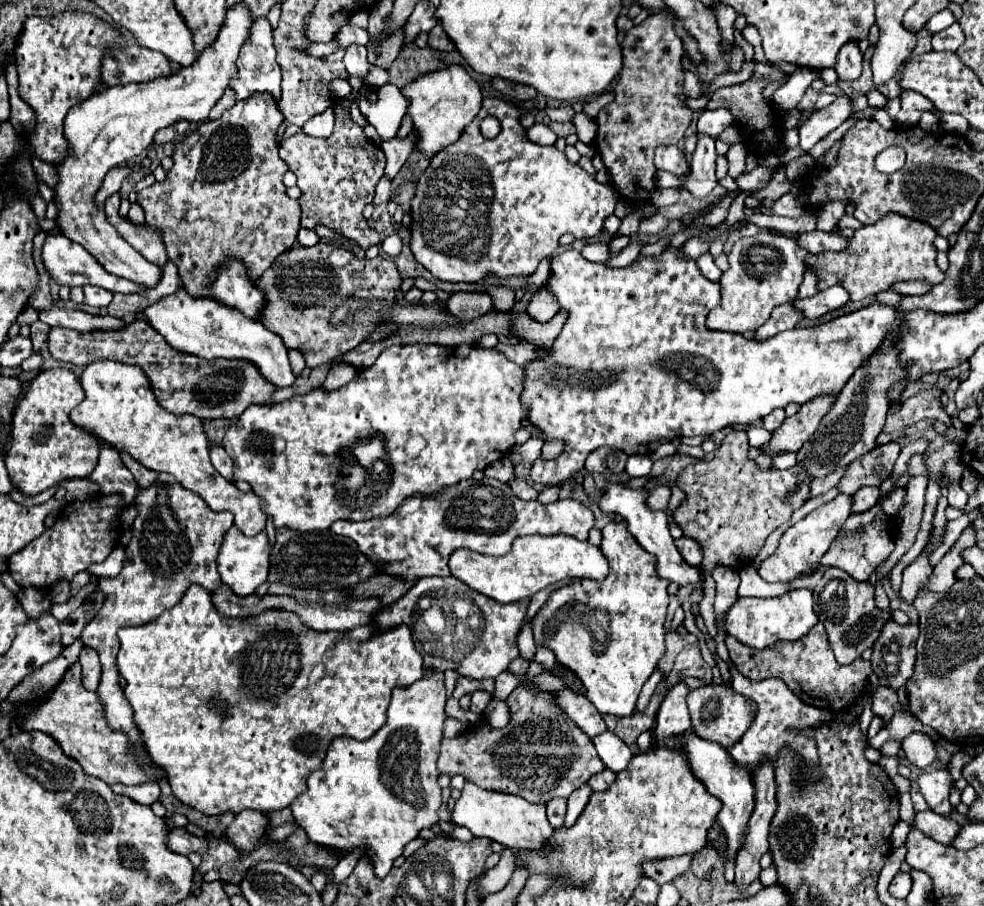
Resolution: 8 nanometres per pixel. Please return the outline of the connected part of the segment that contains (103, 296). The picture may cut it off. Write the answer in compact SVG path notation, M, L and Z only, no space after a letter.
M85 285L85 303L93 305L93 307L107 307L111 303L111 293L101 289L101 287L93 287L93 285Z

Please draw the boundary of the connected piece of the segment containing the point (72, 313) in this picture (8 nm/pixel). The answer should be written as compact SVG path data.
M55 303L49 311L39 311L39 319L51 327L67 327L77 331L115 331L127 327L123 319L111 315L91 315L75 309L59 309Z

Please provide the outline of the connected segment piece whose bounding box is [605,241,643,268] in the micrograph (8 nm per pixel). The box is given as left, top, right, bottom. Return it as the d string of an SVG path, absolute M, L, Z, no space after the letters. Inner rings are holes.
M633 242L627 247L625 247L617 256L612 257L605 263L608 267L626 267L629 266L640 253L640 248L642 248L641 242Z

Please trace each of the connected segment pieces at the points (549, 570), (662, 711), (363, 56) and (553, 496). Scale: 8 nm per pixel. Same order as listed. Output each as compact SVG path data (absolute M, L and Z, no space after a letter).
M529 535L521 537L513 543L511 551L503 557L481 555L471 549L457 549L449 557L451 575L461 579L465 585L475 591L499 601L513 603L519 599L533 597L541 589L563 581L567 577L585 577L585 579L605 579L607 575L607 559L599 547L593 547L589 541L577 541L569 535Z
M679 683L663 699L663 703L657 711L655 729L653 729L657 741L663 741L667 737L683 735L691 727L687 703L685 703L687 693L689 693L689 689L683 683Z
M349 45L347 47L347 53L343 57L343 63L349 71L351 77L365 77L367 75L367 69L369 69L369 61L367 61L367 47L363 45Z
M560 485L546 487L543 491L540 492L537 501L544 505L555 502L559 498L560 489Z

